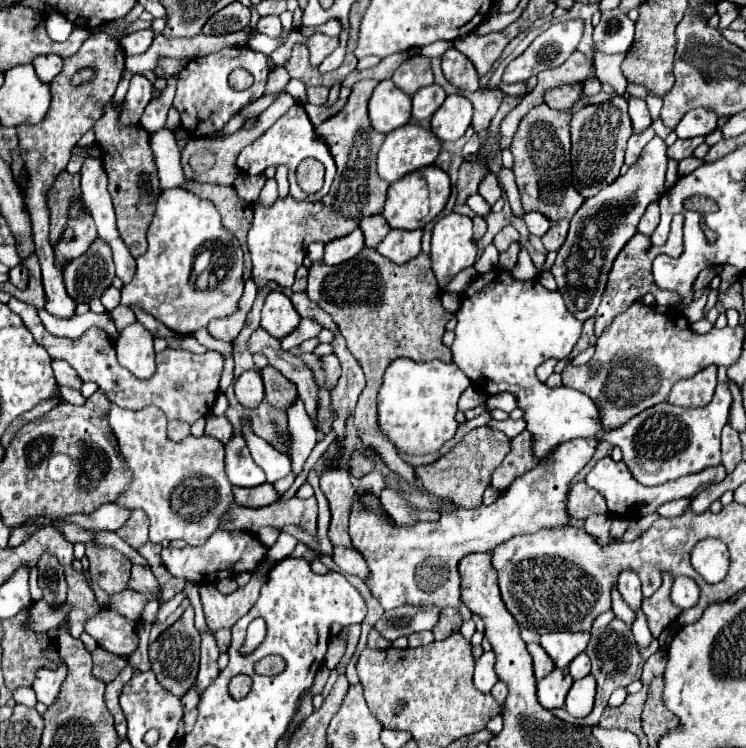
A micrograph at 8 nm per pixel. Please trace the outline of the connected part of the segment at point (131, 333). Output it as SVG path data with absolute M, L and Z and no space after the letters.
M141 323L125 327L115 341L115 349L119 363L137 379L149 379L155 373L153 335Z

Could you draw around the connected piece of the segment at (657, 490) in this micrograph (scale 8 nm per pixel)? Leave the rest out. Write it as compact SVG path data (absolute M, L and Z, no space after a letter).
M609 455L599 459L595 463L595 467L587 473L585 477L585 483L587 487L599 491L605 499L607 499L607 507L609 507L609 513L613 515L623 515L627 511L641 511L643 515L645 513L655 513L663 503L667 501L673 501L673 499L681 499L681 497L691 497L695 495L701 487L705 485L711 485L711 483L719 483L727 477L727 471L723 465L717 465L717 467L707 467L707 471L699 471L697 475L685 475L681 479L673 479L665 485L657 485L657 487L645 487L641 485L633 473L629 471L629 467L623 463L623 461L613 461Z

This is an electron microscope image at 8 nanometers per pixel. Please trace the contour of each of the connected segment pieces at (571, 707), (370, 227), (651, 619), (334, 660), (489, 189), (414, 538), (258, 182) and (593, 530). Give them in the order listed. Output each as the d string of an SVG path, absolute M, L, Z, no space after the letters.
M587 675L573 683L571 691L567 693L565 709L573 717L585 717L593 709L593 699L595 699L595 679L593 675Z
M373 215L369 219L361 219L361 231L365 235L365 247L373 249L385 239L385 235L391 231L391 227L381 215Z
M667 575L665 583L661 585L661 589L651 599L643 599L643 613L647 617L649 629L651 629L655 639L681 613L681 611L677 611L677 607L671 607L671 599L669 599L671 583L673 583L673 577Z
M333 638L330 640L327 653L324 658L323 666L328 669L335 669L336 665L345 654L345 641L341 638Z
M485 173L483 181L479 183L479 193L489 201L489 205L495 205L497 199L503 197L503 189L499 187L499 181L495 177L495 173Z
M571 439L561 443L555 455L535 467L533 471L517 477L515 483L511 483L509 491L499 495L499 499L491 505L481 505L477 509L455 509L453 513L441 515L439 521L435 523L417 523L415 527L389 527L387 521L381 515L375 515L361 507L359 495L355 495L355 505L351 509L351 519L349 519L349 533L353 539L353 547L361 551L365 557L371 577L367 581L371 593L379 599L381 607L385 611L403 607L403 605L413 605L413 607L453 607L461 613L463 621L471 619L469 607L461 601L461 575L459 575L459 561L469 555L469 553L481 553L489 551L507 539L519 535L519 533L533 533L543 527L565 527L569 523L569 517L565 515L565 495L567 495L567 485L569 481L585 467L585 463L593 457L595 453L595 439Z
M241 173L237 179L235 179L235 189L237 193L241 195L241 199L245 199L247 203L253 203L257 201L259 197L259 191L263 189L265 185L265 177L251 177L247 173Z
M591 515L584 523L584 529L590 535L593 535L601 543L601 545L606 545L609 541L612 541L610 536L610 526L612 523L612 518L607 515Z

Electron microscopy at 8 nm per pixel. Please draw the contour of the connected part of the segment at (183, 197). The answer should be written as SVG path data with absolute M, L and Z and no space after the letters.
M181 187L163 191L157 201L155 219L147 231L149 249L137 259L137 273L133 281L121 289L121 303L127 307L141 307L145 313L153 315L157 321L177 333L193 333L201 327L207 327L207 323L213 319L233 315L239 309L239 299L245 287L243 257L241 265L233 265L233 269L229 269L225 275L225 281L221 281L221 285L215 289L199 291L191 285L193 261L201 245L207 241L225 239L229 239L231 249L237 249L237 239L221 225L221 217L217 215L213 203L207 203L205 199Z

